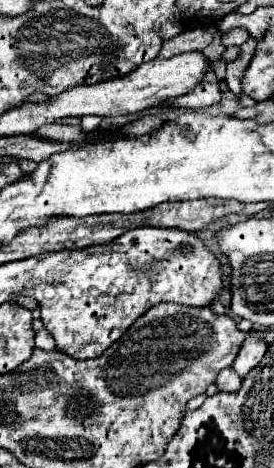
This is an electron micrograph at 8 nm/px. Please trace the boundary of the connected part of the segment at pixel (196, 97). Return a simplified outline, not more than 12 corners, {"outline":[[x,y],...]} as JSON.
{"outline":[[210,71],[204,81],[174,107],[200,109],[220,101],[220,85]]}

